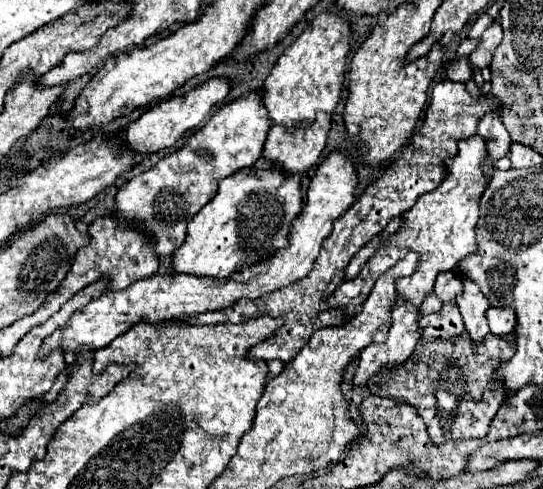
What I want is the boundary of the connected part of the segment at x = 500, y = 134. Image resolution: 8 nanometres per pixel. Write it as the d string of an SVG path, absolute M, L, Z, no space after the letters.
M485 115L477 125L477 133L485 139L485 145L487 145L487 159L483 161L481 169L487 177L491 177L491 173L493 173L491 163L495 163L507 155L511 137L509 137L503 121L499 119L499 115Z

